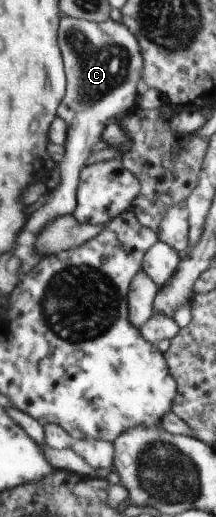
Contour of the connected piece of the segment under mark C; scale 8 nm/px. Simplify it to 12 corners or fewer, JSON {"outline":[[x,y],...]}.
{"outline":[[60,20],[68,125],[60,184],[27,231],[72,215],[106,126],[136,107],[143,56],[123,23]]}

